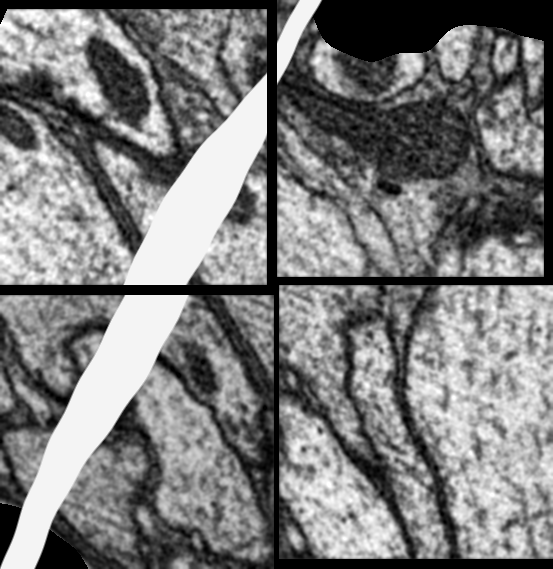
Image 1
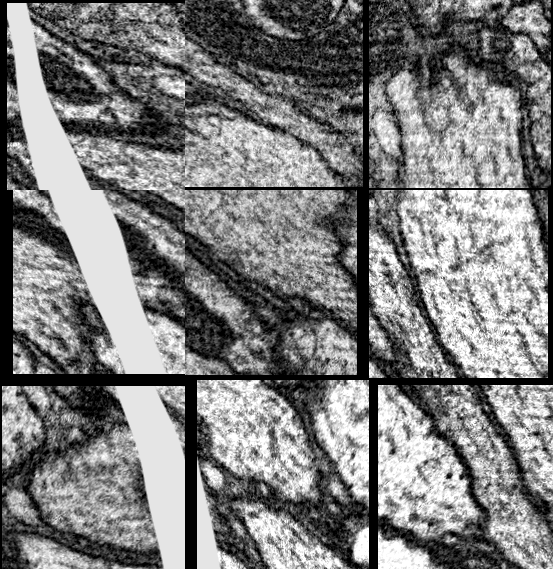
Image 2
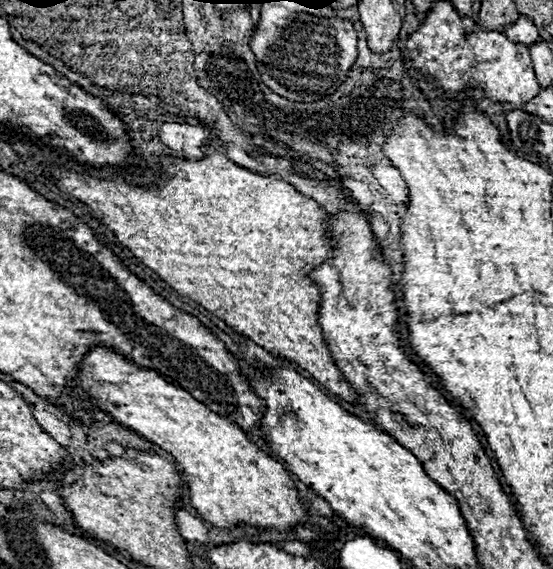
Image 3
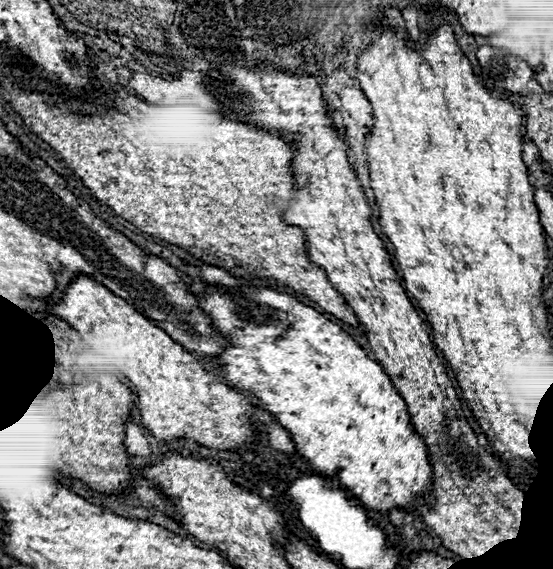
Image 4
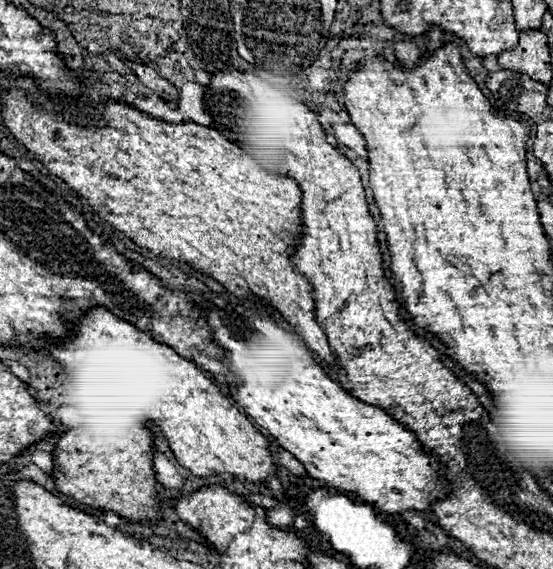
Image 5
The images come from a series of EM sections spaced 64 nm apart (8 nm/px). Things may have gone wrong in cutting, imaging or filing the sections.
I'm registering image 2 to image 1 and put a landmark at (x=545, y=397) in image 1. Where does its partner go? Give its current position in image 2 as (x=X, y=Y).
(x=539, y=274)

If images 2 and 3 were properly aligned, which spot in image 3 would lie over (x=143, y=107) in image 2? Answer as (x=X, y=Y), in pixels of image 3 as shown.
(x=156, y=159)

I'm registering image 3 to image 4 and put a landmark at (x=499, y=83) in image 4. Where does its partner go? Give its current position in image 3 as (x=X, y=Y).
(x=531, y=144)

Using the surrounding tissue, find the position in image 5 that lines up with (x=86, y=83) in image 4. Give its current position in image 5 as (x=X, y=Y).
(x=96, y=113)

